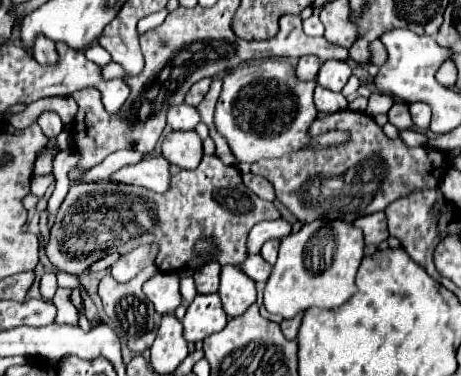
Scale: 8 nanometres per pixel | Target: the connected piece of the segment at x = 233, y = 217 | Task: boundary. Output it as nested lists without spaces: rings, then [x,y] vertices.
[[[204,156],[198,168],[182,170],[180,174],[172,176],[170,190],[164,194],[156,194],[156,192],[150,192],[148,188],[138,188],[132,184],[114,184],[114,180],[72,184],[64,202],[58,208],[54,226],[50,228],[46,256],[50,258],[54,268],[80,276],[84,270],[90,268],[90,264],[104,258],[106,254],[112,254],[112,252],[128,254],[140,244],[154,242],[158,244],[158,256],[156,256],[158,270],[182,272],[182,268],[188,268],[190,262],[194,260],[194,244],[198,244],[198,240],[214,238],[216,252],[212,256],[212,262],[218,262],[222,266],[226,264],[240,266],[248,254],[246,236],[250,228],[260,220],[276,220],[276,218],[280,218],[276,206],[272,202],[258,198],[254,192],[250,192],[242,184],[242,178],[236,166],[226,166],[218,156]]]

